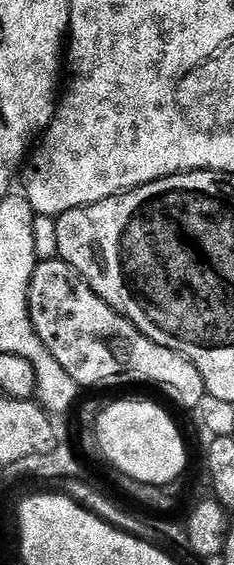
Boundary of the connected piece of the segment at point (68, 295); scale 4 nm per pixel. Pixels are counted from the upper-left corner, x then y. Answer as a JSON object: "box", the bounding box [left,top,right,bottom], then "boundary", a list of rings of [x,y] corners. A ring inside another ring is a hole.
{"box":[29,260,205,403],"boundary":[[[62,260],[36,269],[35,278],[29,284],[29,312],[37,336],[45,348],[49,348],[53,360],[57,360],[81,388],[107,386],[128,374],[155,386],[172,386],[187,402],[194,403],[205,394],[203,377],[195,363],[184,354],[146,338],[129,319],[105,304],[86,280]]]}

